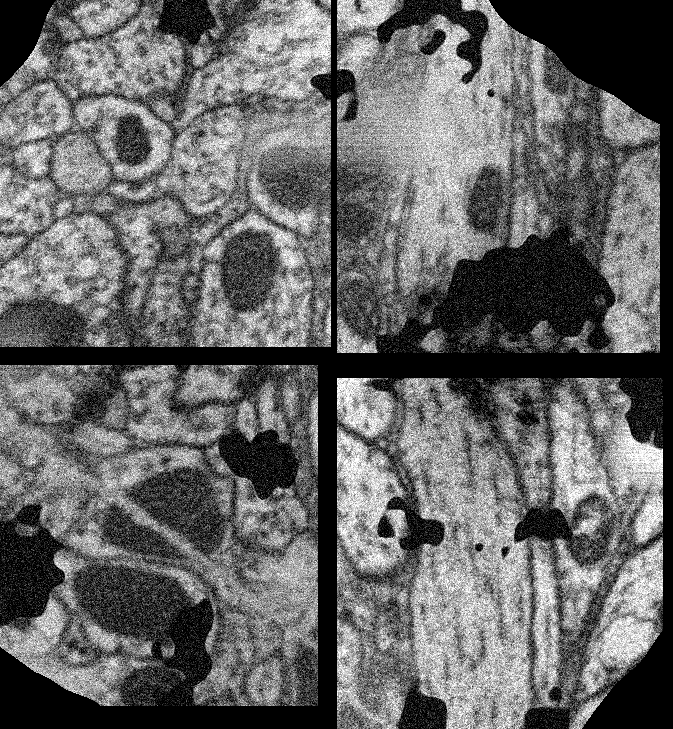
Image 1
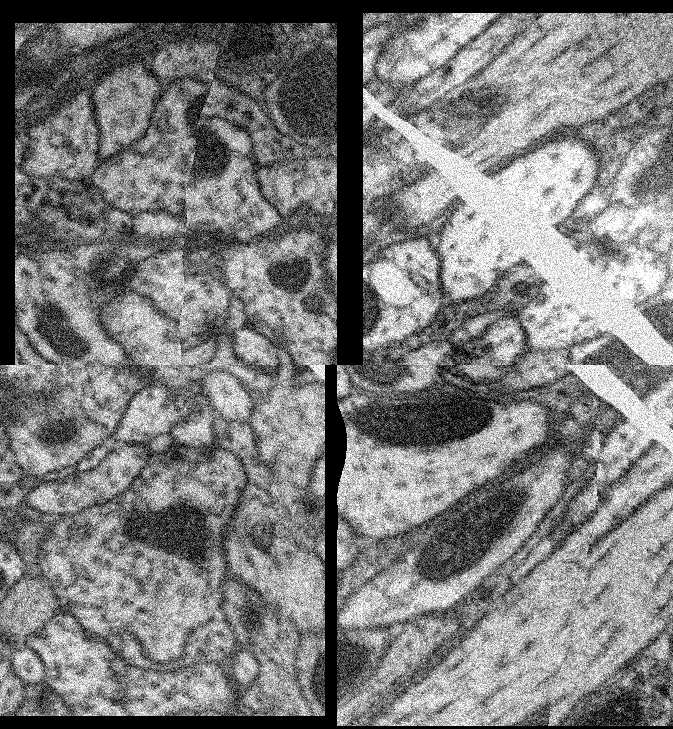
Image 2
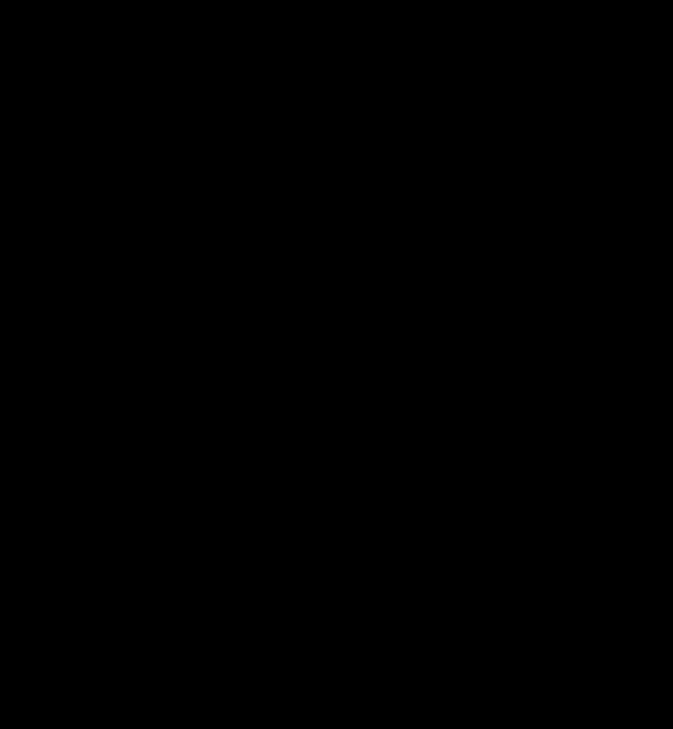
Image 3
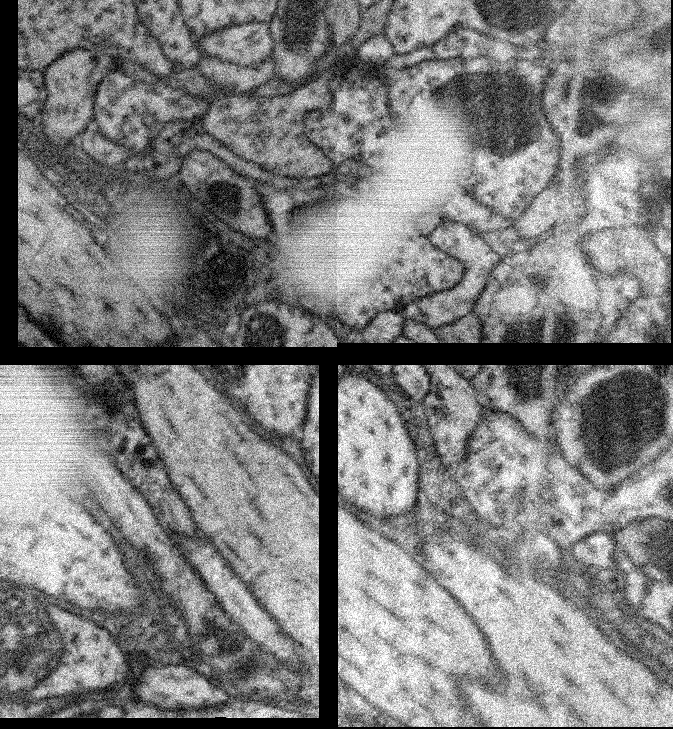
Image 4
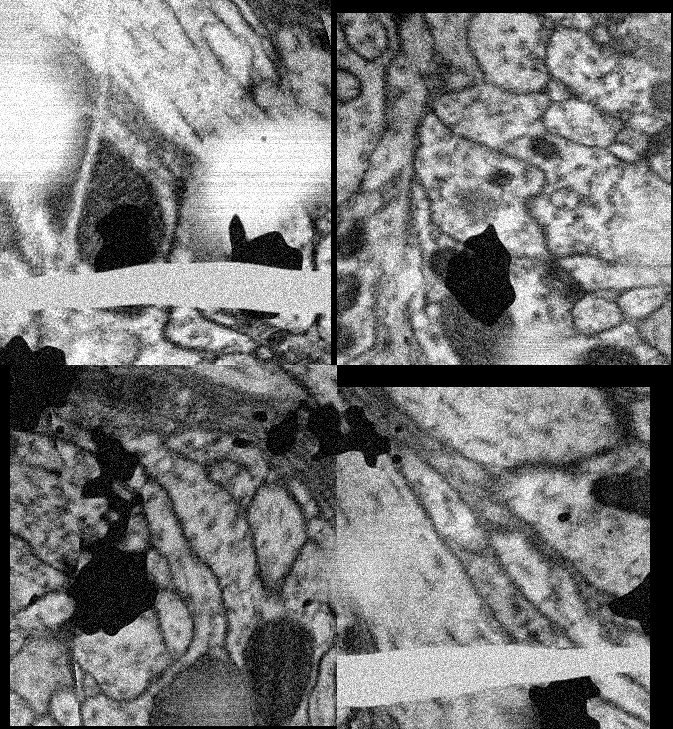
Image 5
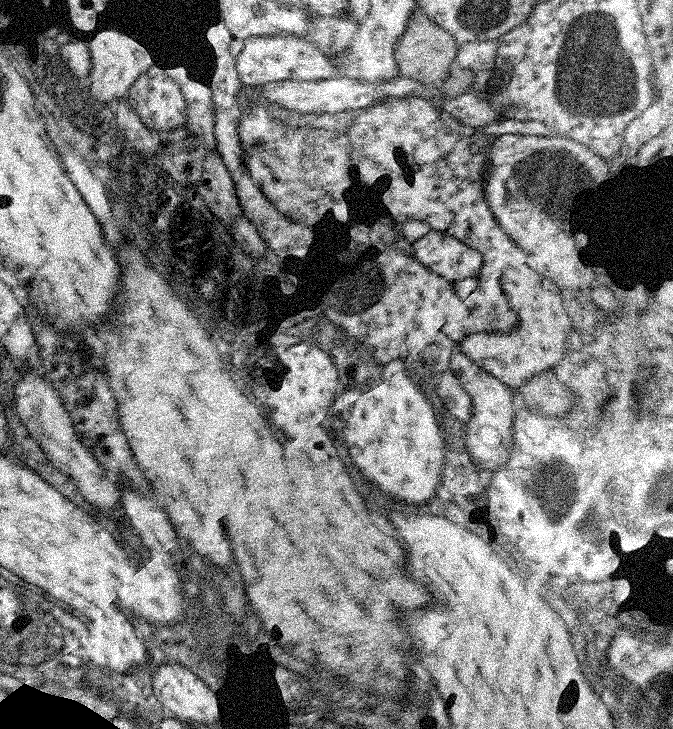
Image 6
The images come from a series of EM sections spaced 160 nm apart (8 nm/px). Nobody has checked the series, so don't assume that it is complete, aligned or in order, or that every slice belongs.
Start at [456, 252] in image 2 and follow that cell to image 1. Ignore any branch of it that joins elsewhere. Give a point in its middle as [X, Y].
[361, 486]

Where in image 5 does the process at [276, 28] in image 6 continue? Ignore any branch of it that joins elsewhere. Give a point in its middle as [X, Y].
[176, 619]

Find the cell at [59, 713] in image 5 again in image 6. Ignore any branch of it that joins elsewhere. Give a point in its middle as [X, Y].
[368, 61]

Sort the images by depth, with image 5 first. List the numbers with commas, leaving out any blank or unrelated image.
5, 6, 4, 1, 2

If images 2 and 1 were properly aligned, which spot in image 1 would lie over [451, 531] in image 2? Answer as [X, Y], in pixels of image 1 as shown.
[595, 197]

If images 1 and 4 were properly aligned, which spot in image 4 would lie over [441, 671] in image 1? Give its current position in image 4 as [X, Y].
[442, 624]

